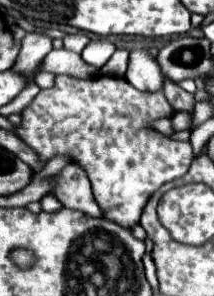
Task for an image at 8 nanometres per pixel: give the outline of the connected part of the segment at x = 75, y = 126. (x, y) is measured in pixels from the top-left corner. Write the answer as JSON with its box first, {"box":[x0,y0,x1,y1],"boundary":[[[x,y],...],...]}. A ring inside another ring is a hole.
{"box":[16,76,194,230],"boundary":[[[56,76],[56,84],[42,90],[34,102],[22,112],[22,124],[16,126],[16,134],[40,156],[46,164],[56,154],[66,154],[72,162],[80,164],[92,182],[96,204],[102,216],[126,230],[132,230],[140,222],[140,212],[146,200],[166,182],[184,176],[194,160],[190,142],[170,140],[148,126],[152,118],[168,118],[172,108],[164,98],[164,92],[138,92],[128,80],[114,76],[94,76],[88,80],[74,76]]]}

